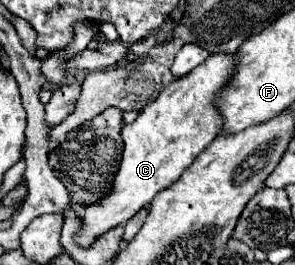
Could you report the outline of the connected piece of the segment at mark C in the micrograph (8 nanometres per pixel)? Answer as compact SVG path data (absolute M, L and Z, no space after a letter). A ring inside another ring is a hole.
M214 53L202 65L192 69L186 77L176 79L168 85L150 105L146 105L138 119L132 125L122 127L122 161L118 165L112 193L96 205L84 205L80 215L80 229L74 235L74 241L80 247L92 245L96 237L102 237L106 231L126 223L136 215L144 205L148 205L156 193L170 187L180 179L184 169L188 169L198 153L218 135L222 117L216 113L212 101L216 91L220 91L234 71L234 55Z

